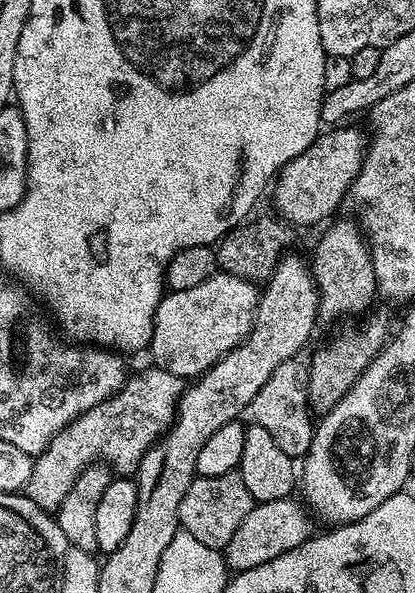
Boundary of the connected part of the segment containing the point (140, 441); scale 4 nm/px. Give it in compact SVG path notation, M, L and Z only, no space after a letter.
M153 365L147 367L147 371L139 375L131 374L111 399L105 399L60 429L60 433L56 433L50 444L36 456L32 477L28 477L24 488L24 494L36 501L36 505L48 512L57 512L76 477L80 477L82 470L91 463L101 461L122 477L137 472L146 451L170 430L184 390L184 381L176 377L176 373L168 373L168 369Z

